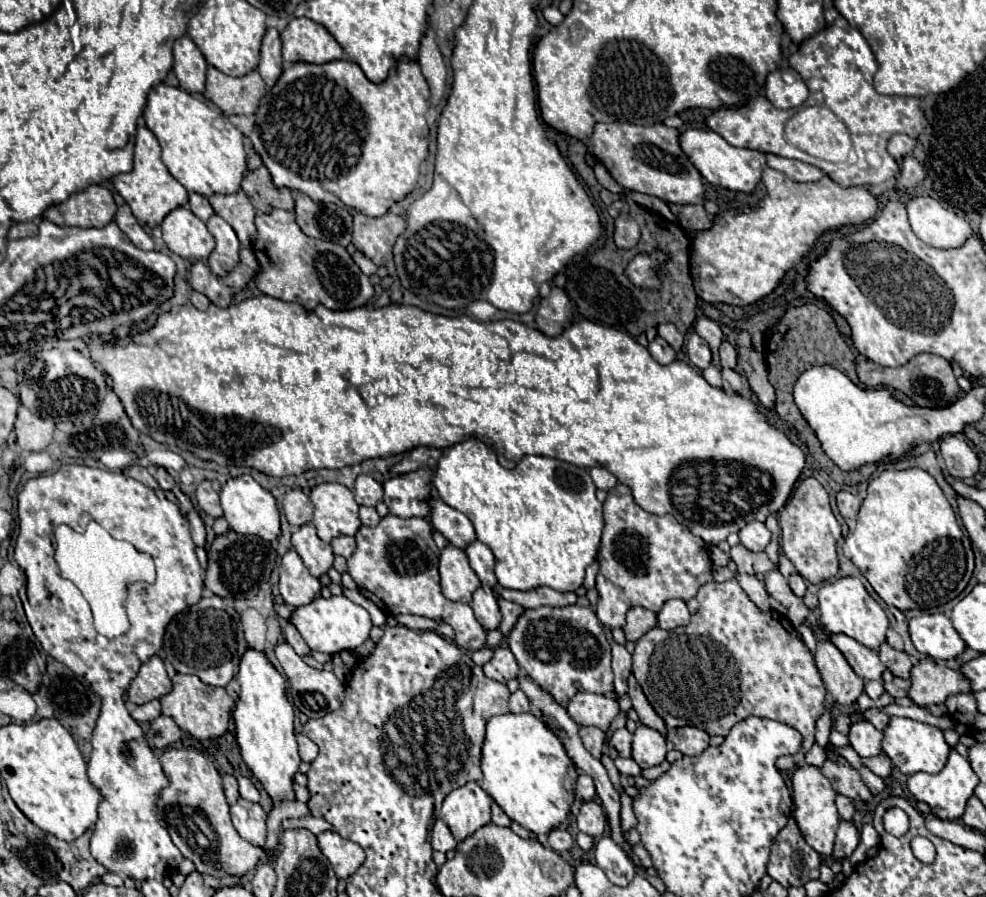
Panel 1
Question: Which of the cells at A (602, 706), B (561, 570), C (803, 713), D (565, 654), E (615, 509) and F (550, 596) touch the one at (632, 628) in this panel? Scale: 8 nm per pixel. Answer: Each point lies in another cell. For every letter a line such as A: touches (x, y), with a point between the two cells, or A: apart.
A: apart
B: apart
C: touches (645, 632)
D: apart
E: touches (636, 606)
F: apart

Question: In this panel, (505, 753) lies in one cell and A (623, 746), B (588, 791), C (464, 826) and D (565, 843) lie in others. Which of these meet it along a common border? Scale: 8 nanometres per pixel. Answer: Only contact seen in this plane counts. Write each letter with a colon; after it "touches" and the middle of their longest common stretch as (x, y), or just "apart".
A: apart
B: touches (574, 784)
C: touches (485, 791)
D: touches (553, 829)

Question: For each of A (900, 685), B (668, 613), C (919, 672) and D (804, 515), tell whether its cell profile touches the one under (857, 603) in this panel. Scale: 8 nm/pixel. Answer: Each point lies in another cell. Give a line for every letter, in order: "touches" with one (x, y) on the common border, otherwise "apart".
A: apart
B: apart
C: apart
D: touches (827, 581)

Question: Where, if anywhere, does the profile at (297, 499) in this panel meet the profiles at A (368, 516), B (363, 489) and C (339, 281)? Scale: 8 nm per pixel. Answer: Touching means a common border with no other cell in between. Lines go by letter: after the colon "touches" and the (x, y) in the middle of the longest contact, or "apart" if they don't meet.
A: apart
B: apart
C: apart

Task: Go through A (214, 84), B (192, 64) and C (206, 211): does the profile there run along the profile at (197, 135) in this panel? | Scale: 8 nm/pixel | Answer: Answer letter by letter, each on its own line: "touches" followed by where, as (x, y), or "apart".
A: touches (216, 106)
B: touches (187, 91)
C: touches (198, 193)

